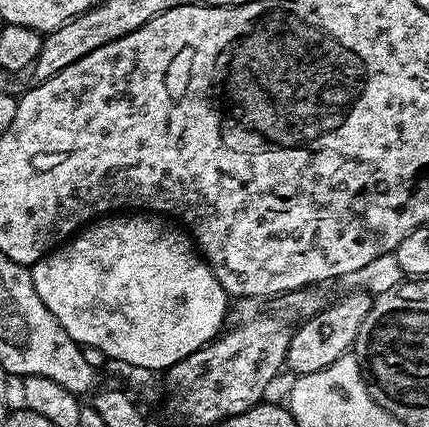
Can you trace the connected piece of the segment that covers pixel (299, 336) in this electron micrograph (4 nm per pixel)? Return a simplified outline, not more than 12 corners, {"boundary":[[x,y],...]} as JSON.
{"boundary":[[358,291],[290,332],[285,370],[320,373],[353,348],[372,299]]}

